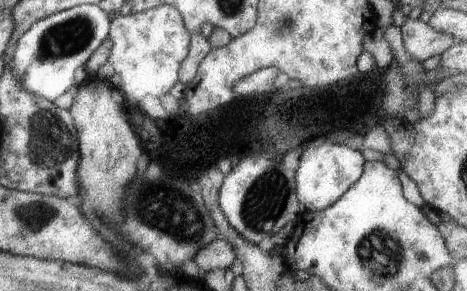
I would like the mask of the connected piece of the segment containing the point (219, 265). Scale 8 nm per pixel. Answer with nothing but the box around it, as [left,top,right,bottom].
[193,240,237,272]

